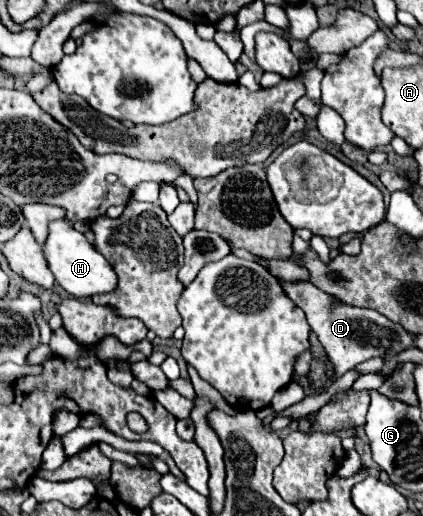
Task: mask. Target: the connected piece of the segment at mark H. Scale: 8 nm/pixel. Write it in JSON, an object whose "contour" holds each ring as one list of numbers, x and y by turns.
{"contour":[[54,220,48,224,48,238,42,244,44,258,52,270,56,282,74,298,90,298,94,294,110,292,116,288,116,274,104,256,98,256,96,248,86,240,84,234,72,228,68,220]]}

